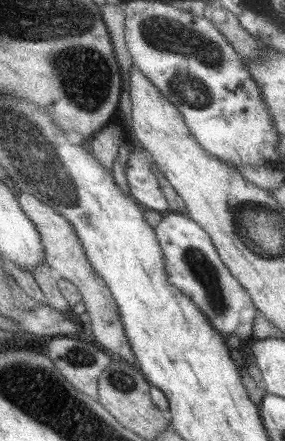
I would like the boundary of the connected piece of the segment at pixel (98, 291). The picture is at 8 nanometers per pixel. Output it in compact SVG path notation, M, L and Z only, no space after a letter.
M16 191L16 201L18 201L18 205L22 207L22 211L28 216L28 219L34 223L34 227L40 235L40 243L42 243L42 249L44 249L44 264L48 268L56 270L62 278L74 283L74 286L78 289L82 304L85 306L84 318L90 323L90 332L94 340L98 342L99 347L102 347L108 354L117 354L121 359L137 367L137 361L132 353L129 341L126 339L116 303L114 303L114 299L112 299L112 295L110 295L110 291L108 291L108 287L106 287L102 278L98 277L98 273L88 263L88 259L86 259L82 250L82 243L76 237L72 225L60 213L56 213L28 193Z

